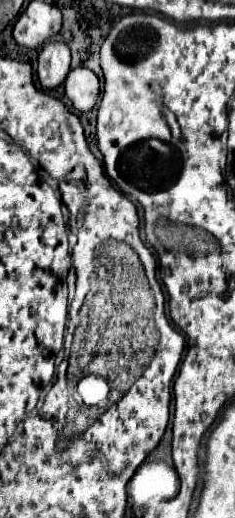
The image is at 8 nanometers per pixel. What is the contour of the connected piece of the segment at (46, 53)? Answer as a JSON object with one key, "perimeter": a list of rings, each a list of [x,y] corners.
{"perimeter":[[[47,42],[39,50],[39,64],[37,64],[37,76],[45,90],[59,86],[71,64],[71,52],[65,42]]]}

